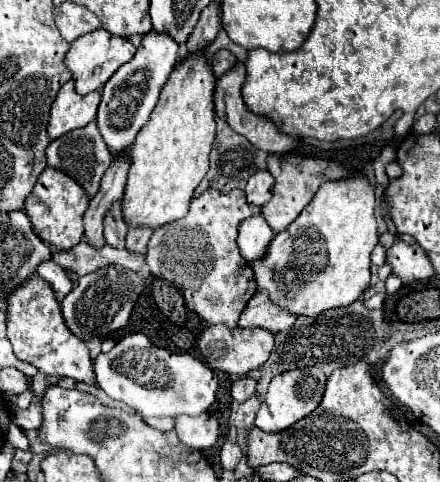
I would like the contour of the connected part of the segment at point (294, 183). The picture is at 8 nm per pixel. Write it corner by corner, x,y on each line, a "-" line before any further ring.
292,152
270,154
268,172
274,176
276,184
274,184
274,190
272,190
272,200
262,206
262,216
266,218
268,226
274,232
286,230
288,224
292,224
298,218
298,214
308,206
308,202
314,198
314,194
316,194
316,190
320,188
322,182
326,182
326,180
344,180
344,178
354,176
352,170
348,170
346,166
342,166
334,160
310,158
310,156
292,154

